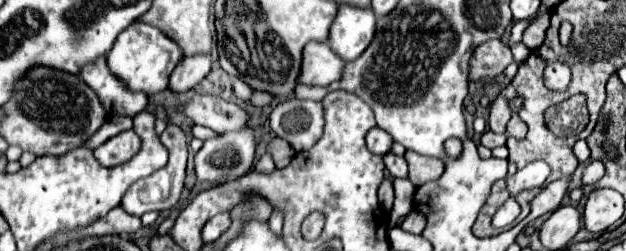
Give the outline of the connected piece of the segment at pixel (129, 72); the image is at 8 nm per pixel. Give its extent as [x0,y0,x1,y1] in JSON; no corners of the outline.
[107,22,181,96]

